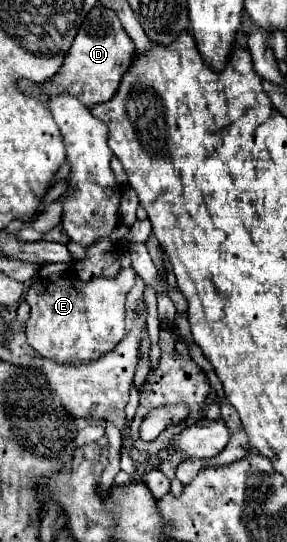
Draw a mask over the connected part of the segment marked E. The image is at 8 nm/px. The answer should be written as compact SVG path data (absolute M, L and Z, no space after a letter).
M122 268L120 278L100 278L83 282L78 278L62 277L56 281L38 282L26 292L26 302L30 304L30 320L26 322L28 344L40 354L58 364L80 364L102 358L106 352L114 350L124 338L124 300L134 286L134 270Z

